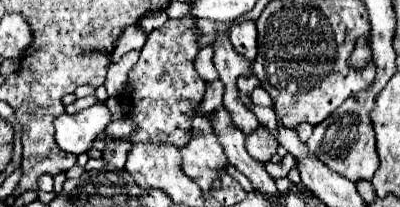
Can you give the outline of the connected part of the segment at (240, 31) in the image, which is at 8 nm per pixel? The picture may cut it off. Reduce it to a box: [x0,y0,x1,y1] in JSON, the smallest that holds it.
[231,21,257,63]

